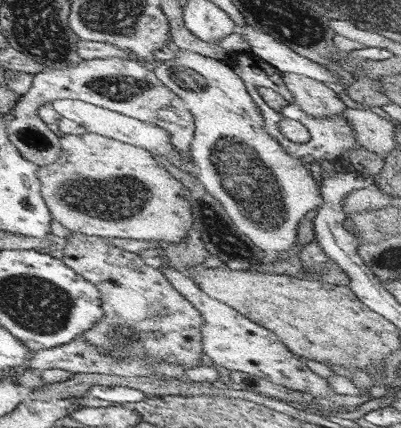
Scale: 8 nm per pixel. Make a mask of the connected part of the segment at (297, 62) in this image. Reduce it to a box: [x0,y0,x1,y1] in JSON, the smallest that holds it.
[234,23,339,82]

